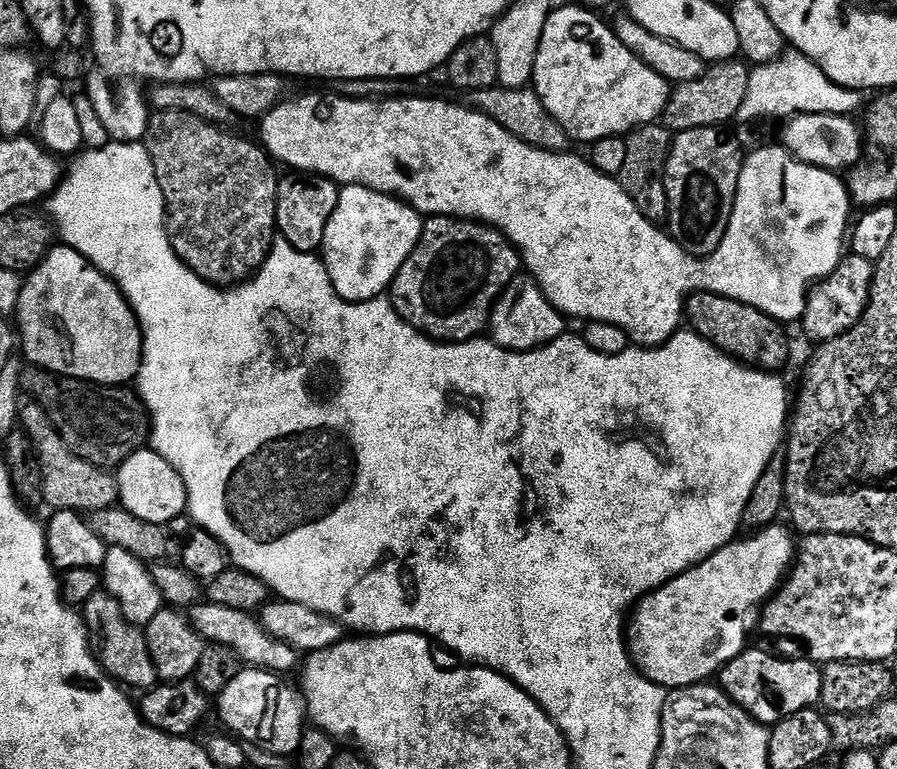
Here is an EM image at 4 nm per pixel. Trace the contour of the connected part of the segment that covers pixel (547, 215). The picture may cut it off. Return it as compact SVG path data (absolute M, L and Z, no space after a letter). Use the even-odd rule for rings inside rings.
M312 92L309 96L293 95L285 99L274 110L270 110L268 116L263 117L262 139L263 147L266 149L273 161L281 165L289 164L289 169L300 174L315 174L326 176L335 180L337 184L357 184L363 188L372 188L375 191L384 192L386 195L399 197L407 201L417 212L425 217L429 216L455 216L461 220L474 220L502 232L511 244L520 253L523 267L527 275L535 278L540 283L540 289L550 298L550 302L563 312L565 317L577 316L583 322L610 322L622 330L628 332L629 341L633 345L645 348L658 348L665 344L671 336L681 331L686 320L686 305L689 296L695 292L713 292L722 294L726 298L734 298L746 302L755 308L761 308L766 314L770 314L775 320L789 322L788 320L803 321L804 311L808 306L808 296L814 285L827 278L832 271L840 265L846 255L846 237L850 232L850 219L848 215L854 209L853 201L850 199L847 183L837 173L828 171L827 168L815 168L797 160L787 148L760 148L757 152L747 153L742 174L738 178L738 190L736 199L731 201L732 217L730 226L718 246L718 250L711 252L709 256L692 256L684 249L683 244L672 239L671 235L663 227L653 224L640 212L638 206L632 200L615 176L602 174L587 159L580 156L572 156L571 151L547 152L541 148L530 146L514 134L510 134L498 122L494 122L485 112L477 112L471 106L463 108L460 104L447 104L444 100L404 100L405 98L369 98L357 100L333 94L324 97L320 92Z

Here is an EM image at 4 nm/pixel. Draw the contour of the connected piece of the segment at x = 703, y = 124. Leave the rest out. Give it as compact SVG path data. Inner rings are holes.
M733 58L713 63L705 69L702 78L673 87L666 102L662 124L673 134L731 125L736 120L738 110L742 110L742 102L746 99L746 86L750 86L750 68L743 59Z

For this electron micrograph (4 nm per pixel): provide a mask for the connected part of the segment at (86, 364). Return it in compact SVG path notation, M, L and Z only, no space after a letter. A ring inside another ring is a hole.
M52 247L45 260L27 273L14 320L18 325L22 352L24 348L23 359L29 365L32 363L45 368L52 376L67 376L69 380L85 380L114 388L131 385L140 375L144 361L144 329L139 318L117 284L72 248Z

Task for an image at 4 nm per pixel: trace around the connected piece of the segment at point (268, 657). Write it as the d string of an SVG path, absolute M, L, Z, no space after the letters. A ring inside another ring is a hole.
M201 602L192 605L190 619L192 627L196 629L197 634L205 642L230 646L230 650L234 650L241 661L249 668L263 668L265 672L279 673L281 671L280 667L284 664L285 670L283 669L283 671L285 673L292 671L295 673L301 663L301 653L297 652L295 648L286 647L281 640L269 634L260 625L259 619L253 613L234 610L230 606L218 606L211 602Z

